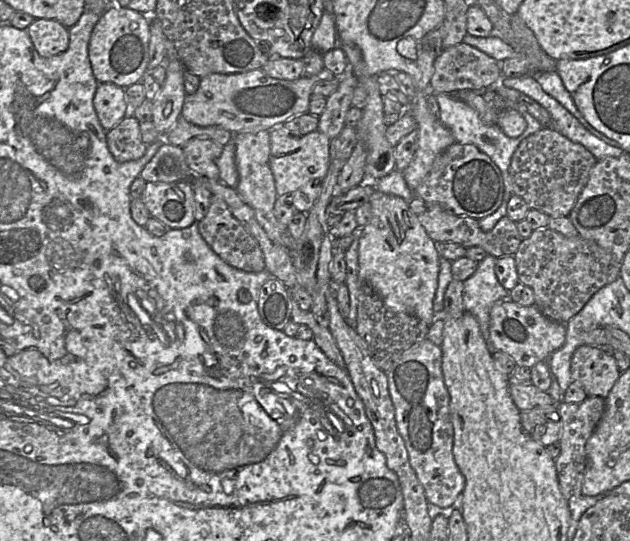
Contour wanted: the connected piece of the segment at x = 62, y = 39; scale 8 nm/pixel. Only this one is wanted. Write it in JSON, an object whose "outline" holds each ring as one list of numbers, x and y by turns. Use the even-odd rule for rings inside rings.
{"outline":[[35,19,26,29,36,49,42,57,52,57,67,50,69,31,56,20]]}

